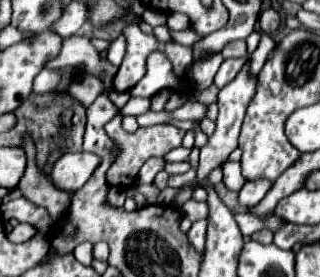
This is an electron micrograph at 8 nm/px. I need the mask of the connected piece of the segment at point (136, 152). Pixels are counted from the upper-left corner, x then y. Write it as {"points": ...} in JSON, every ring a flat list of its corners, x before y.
{"points":[[117,113,107,125,105,125,105,131,111,139,117,141,117,145,121,147,121,155,117,157,117,161,109,167,107,171,107,183,111,187,117,187,117,189,129,189,133,183,135,183,135,177,137,177,137,171,141,169,141,165,151,159,151,157,165,157,171,149,179,147,181,141,183,141,183,135,185,131,171,125,171,123,161,123,161,125,151,125,151,127,139,127,135,133,127,133,123,127,121,127,121,121,123,121,123,115]]}

